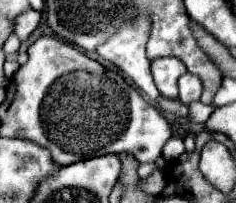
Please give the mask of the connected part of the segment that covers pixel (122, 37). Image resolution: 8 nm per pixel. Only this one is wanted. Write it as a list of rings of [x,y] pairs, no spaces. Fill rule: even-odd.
[[[146,19],[124,23],[114,37],[96,49],[96,53],[106,65],[116,67],[134,87],[144,91],[150,101],[156,101],[160,93],[150,73],[150,61],[146,59],[148,35],[150,23]]]

